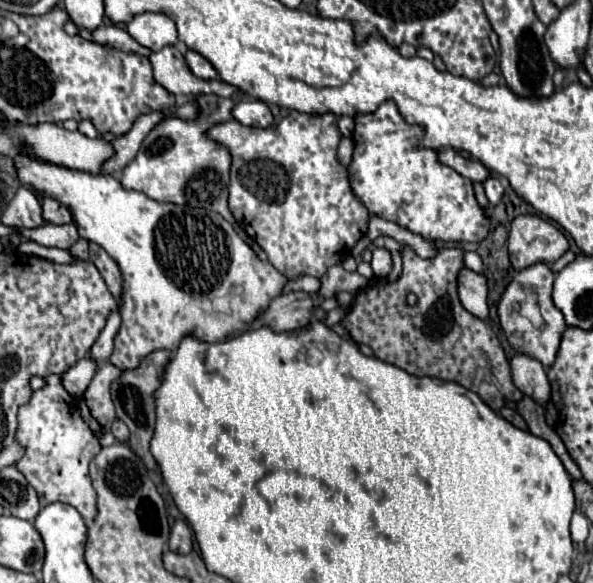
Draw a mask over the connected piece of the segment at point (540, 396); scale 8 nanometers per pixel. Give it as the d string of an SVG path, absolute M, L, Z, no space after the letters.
M515 352L509 364L511 364L513 384L525 396L535 398L539 404L545 404L551 396L551 386L549 386L543 364L523 352Z

